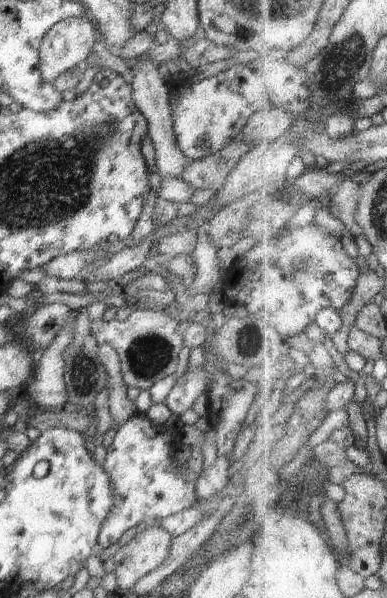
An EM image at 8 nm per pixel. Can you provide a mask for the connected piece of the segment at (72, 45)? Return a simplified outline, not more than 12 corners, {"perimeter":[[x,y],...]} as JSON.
{"perimeter":[[90,18],[56,24],[39,49],[50,85],[82,63],[98,42]]}

